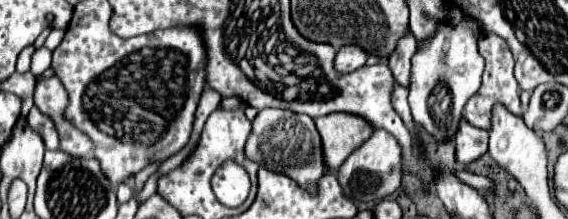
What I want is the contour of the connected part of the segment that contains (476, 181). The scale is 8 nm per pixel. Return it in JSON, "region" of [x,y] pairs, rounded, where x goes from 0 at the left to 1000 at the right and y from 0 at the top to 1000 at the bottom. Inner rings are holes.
{"region":[[[820,781],[820,799],[813,808],[813,826],[817,836],[824,836],[824,845],[831,845],[831,854],[838,854],[838,863],[863,863],[866,854],[866,826],[859,817],[859,808],[849,808],[849,799],[835,799],[835,790],[824,790]]]}

